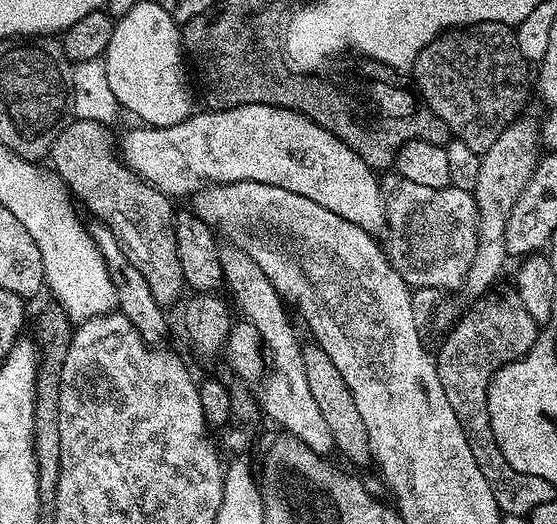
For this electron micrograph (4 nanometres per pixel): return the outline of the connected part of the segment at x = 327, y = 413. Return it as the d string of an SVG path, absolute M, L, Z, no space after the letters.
M314 342L303 344L301 350L301 362L305 362L305 378L309 382L309 390L321 409L321 415L325 417L325 423L329 425L329 431L333 433L335 452L343 455L351 464L363 468L372 463L371 443L369 442L369 430L365 430L365 422L357 411L357 402L353 402L353 394L349 394L349 386L345 386L345 378L341 378L341 370L333 366L333 358L321 350L321 346Z

